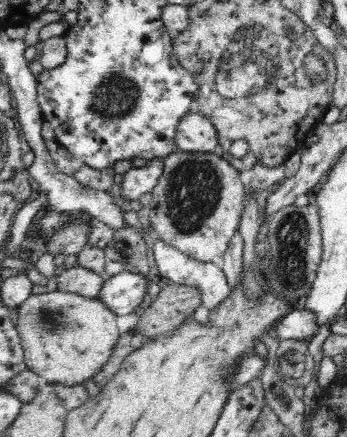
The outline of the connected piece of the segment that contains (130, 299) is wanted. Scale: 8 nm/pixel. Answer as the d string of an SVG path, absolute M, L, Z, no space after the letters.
M128 271L121 272L103 280L96 298L115 315L129 315L146 301L150 284L141 273L139 275Z

